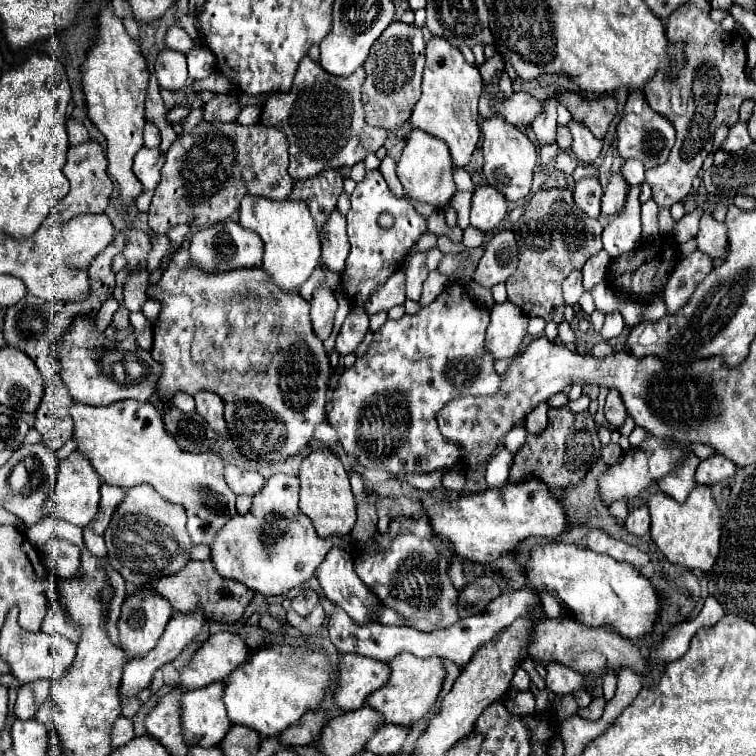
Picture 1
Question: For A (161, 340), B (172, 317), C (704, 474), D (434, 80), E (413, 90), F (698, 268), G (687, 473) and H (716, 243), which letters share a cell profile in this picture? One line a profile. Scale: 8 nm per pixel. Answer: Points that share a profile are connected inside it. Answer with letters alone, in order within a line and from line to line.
A B
C
D
E
F
G
H

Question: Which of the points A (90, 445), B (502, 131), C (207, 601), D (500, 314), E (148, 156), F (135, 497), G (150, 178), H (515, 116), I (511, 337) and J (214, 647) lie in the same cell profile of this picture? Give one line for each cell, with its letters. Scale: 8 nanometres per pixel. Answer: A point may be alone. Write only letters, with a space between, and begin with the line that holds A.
A
B
C
D I
E G
F
H
J

